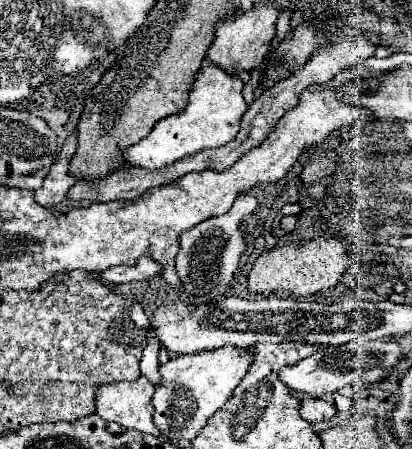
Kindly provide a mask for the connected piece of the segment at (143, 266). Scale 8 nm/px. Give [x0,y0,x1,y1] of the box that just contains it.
[109,256,161,284]

